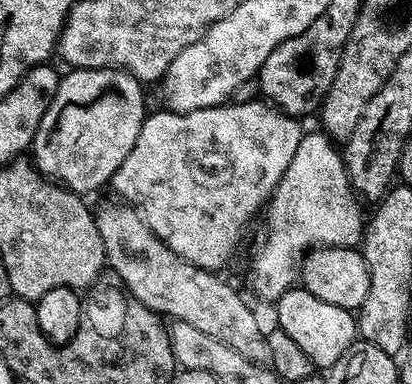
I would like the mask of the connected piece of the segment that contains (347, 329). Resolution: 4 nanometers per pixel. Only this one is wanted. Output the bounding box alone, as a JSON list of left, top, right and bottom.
[274,285,357,368]

